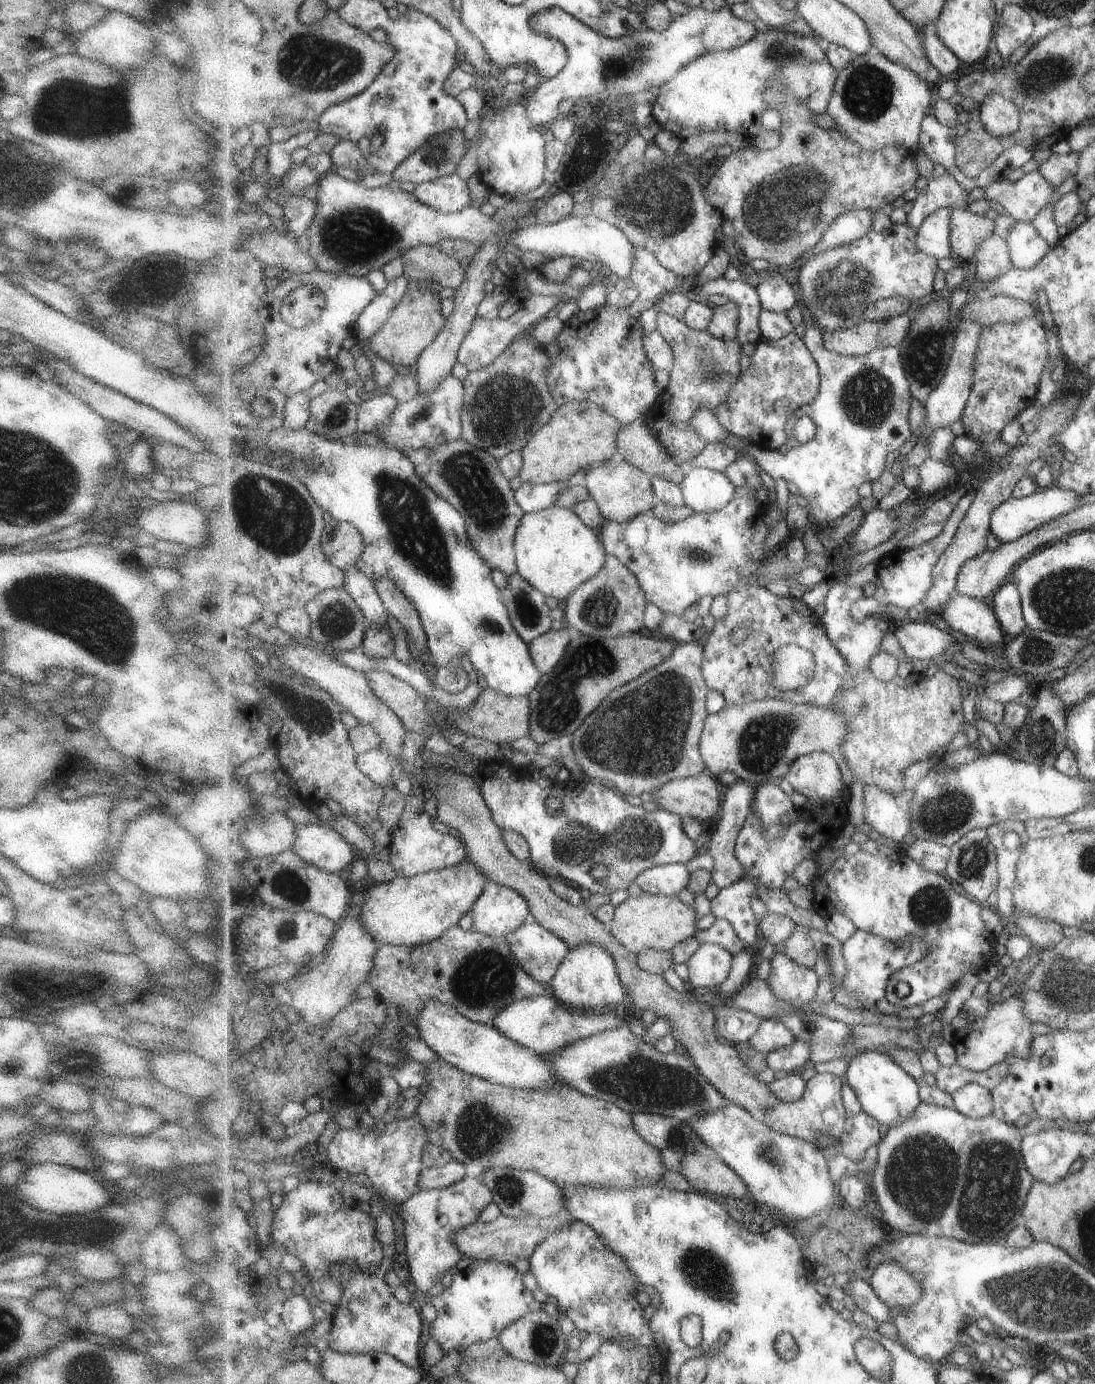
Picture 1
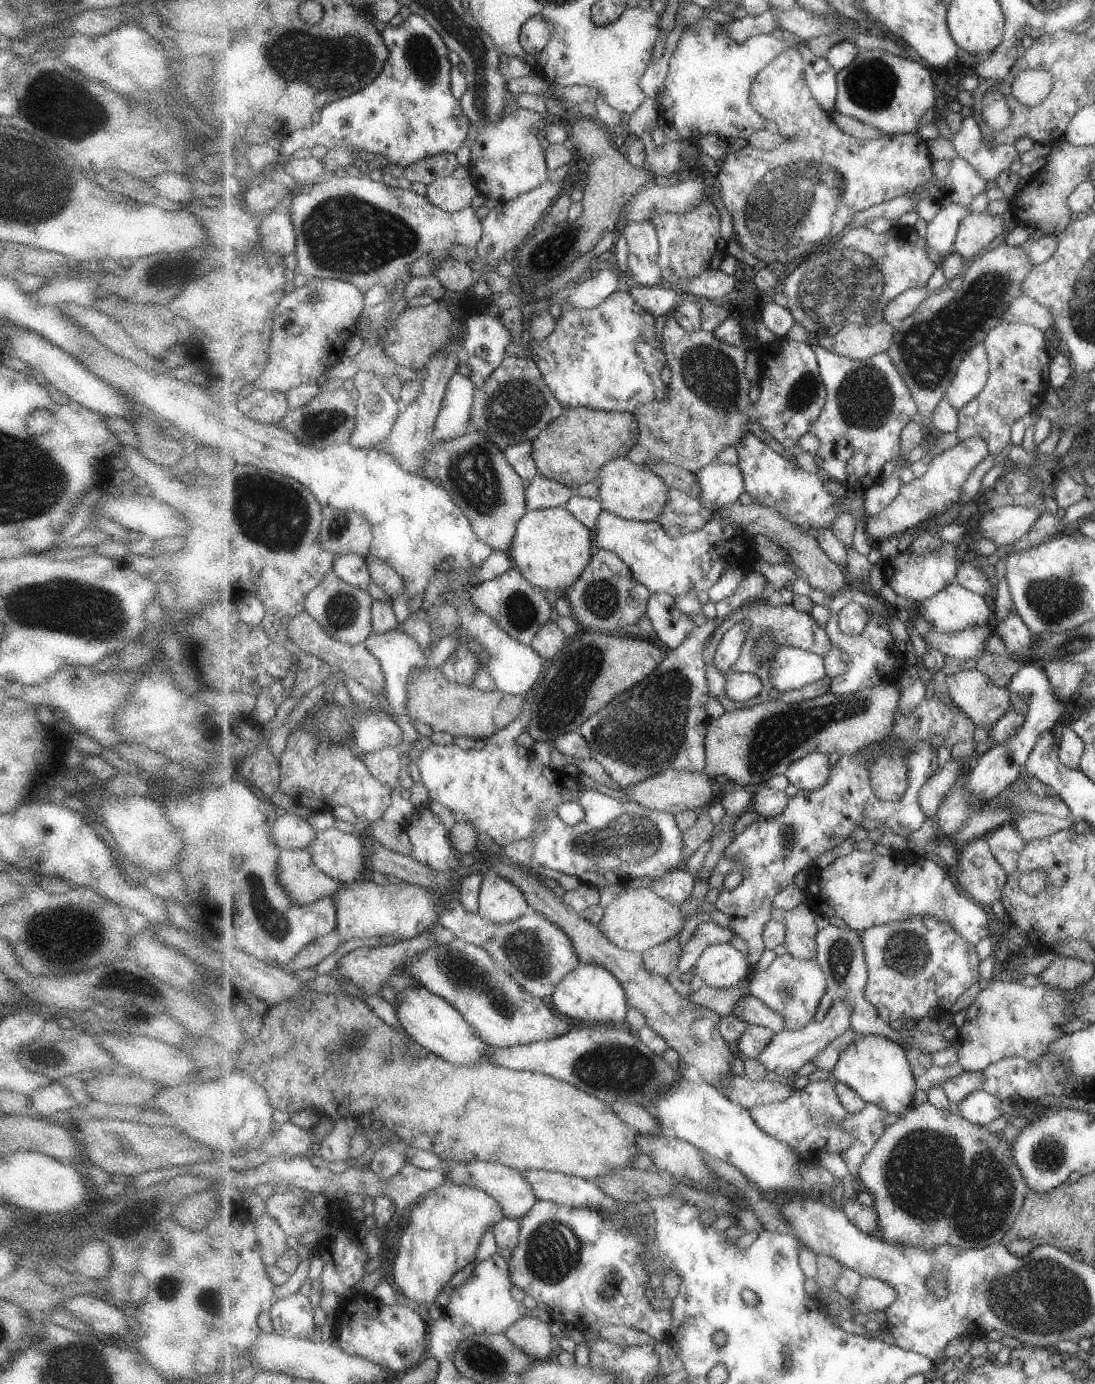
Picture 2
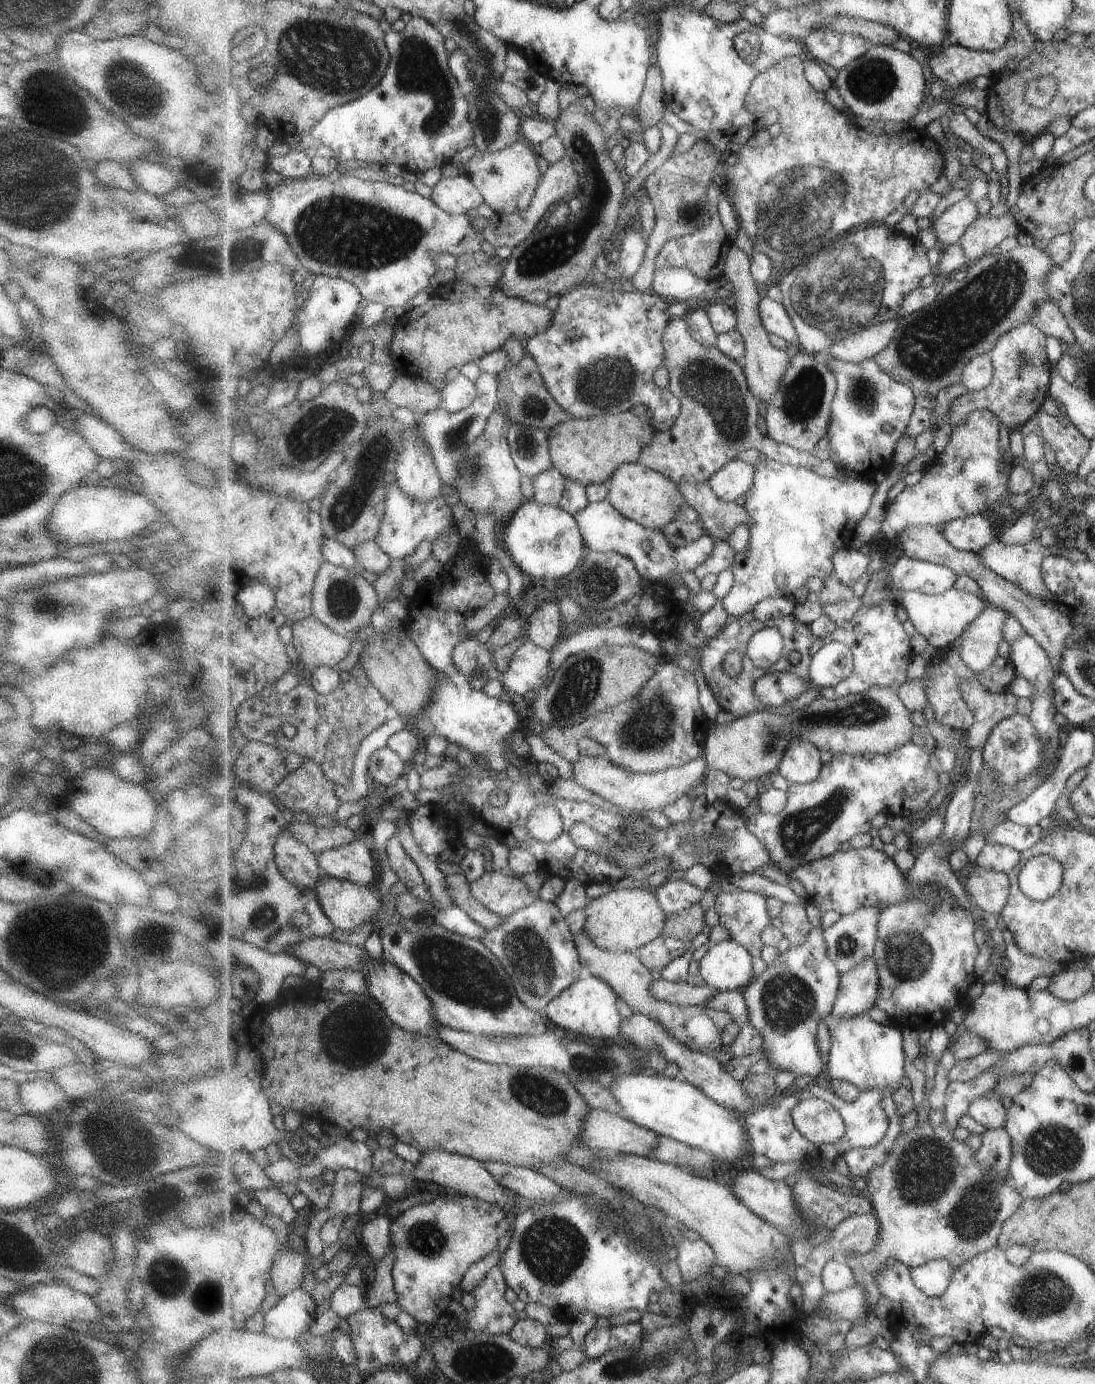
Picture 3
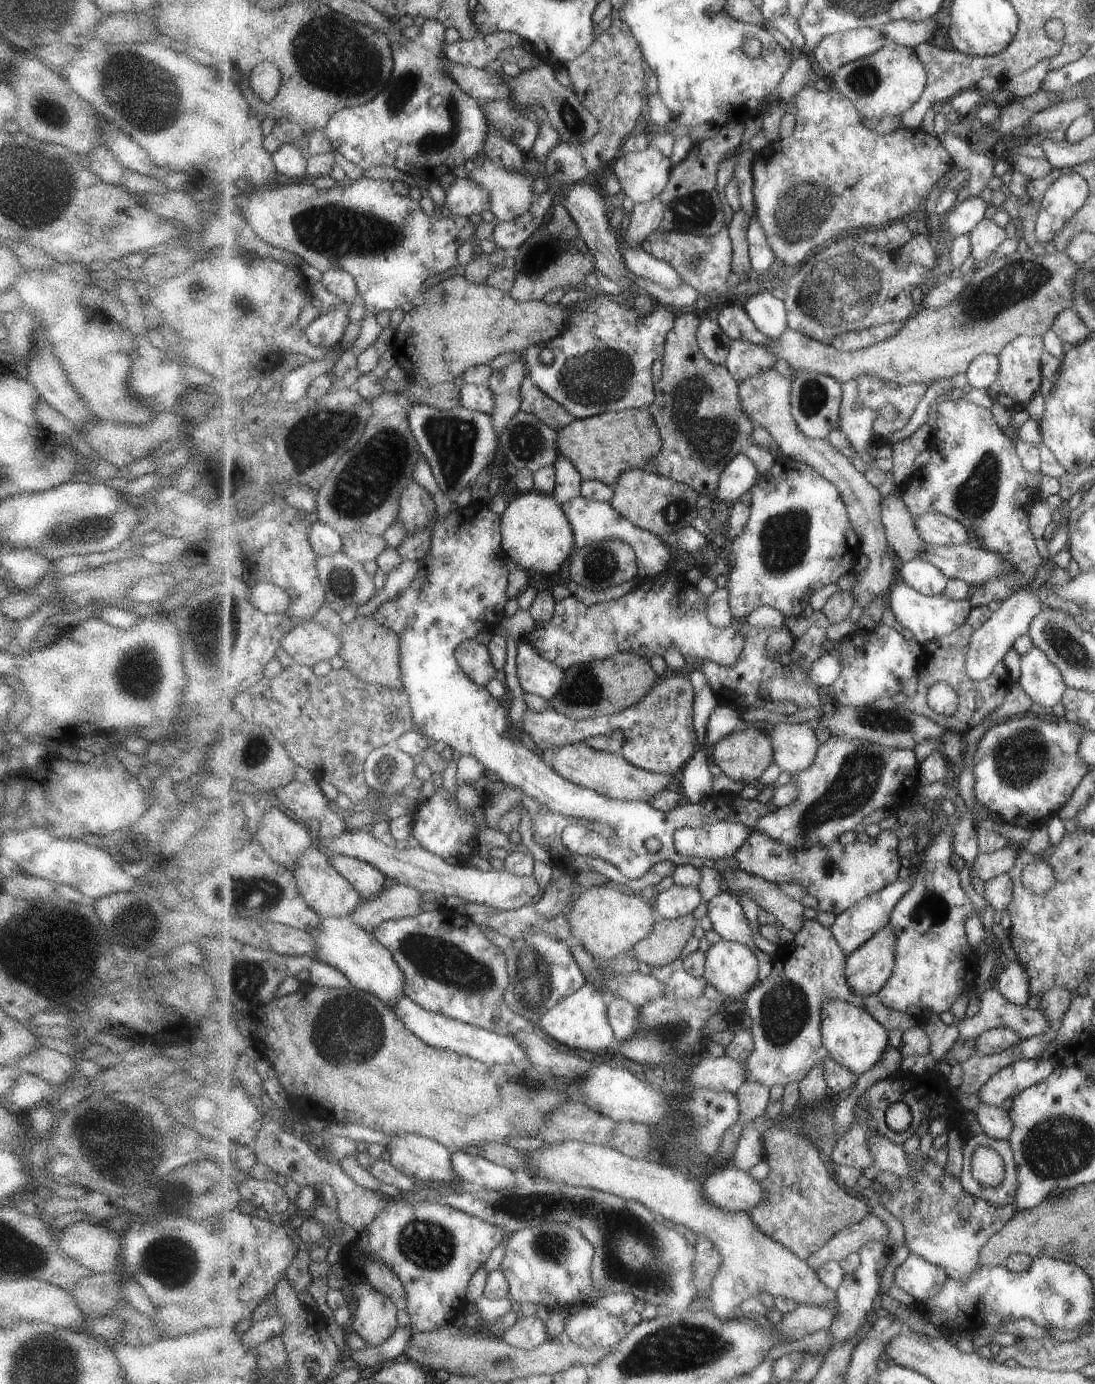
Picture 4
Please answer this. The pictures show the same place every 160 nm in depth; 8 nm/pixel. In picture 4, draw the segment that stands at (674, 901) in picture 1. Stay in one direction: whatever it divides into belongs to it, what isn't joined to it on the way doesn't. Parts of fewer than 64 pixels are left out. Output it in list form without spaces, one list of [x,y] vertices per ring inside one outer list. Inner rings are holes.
[[[611,885],[587,889],[574,910],[565,914],[571,922],[571,935],[580,938],[583,948],[594,960],[611,960],[624,953],[631,953],[636,945],[647,938],[657,922],[657,915],[648,896],[627,895],[613,889]]]

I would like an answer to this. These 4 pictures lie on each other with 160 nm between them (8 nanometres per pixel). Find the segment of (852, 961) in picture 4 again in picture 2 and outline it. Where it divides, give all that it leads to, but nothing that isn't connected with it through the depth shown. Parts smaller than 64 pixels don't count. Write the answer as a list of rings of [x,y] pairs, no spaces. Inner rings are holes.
[[[847,995],[834,999],[831,1010],[820,1023],[813,1020],[805,1029],[779,1031],[771,1044],[758,1056],[758,1059],[769,1071],[777,1074],[779,1079],[791,1080],[799,1068],[803,1068],[807,1062],[812,1062],[819,1052],[829,1046],[830,1042],[852,1029],[852,1018],[855,1011],[855,1005]]]

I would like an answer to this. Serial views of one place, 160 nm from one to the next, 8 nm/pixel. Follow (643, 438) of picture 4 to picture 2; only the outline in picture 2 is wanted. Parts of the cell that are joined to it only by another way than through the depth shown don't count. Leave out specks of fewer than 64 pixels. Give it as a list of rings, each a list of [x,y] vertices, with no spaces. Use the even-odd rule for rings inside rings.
[[[577,407],[565,409],[562,416],[556,418],[534,440],[534,459],[539,467],[539,473],[551,480],[560,482],[574,490],[581,485],[591,483],[599,478],[603,466],[619,457],[626,457],[631,449],[638,444],[640,426],[635,413],[619,411],[601,411],[591,407]]]

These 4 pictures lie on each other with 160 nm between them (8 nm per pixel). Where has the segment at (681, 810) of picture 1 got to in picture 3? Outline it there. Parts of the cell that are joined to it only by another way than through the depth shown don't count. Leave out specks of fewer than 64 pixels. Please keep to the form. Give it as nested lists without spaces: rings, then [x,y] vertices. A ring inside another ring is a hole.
[[[704,752],[685,766],[658,771],[657,773],[636,773],[635,771],[630,771],[615,764],[606,755],[600,757],[579,755],[578,761],[571,764],[571,779],[604,800],[636,813],[657,809],[663,811],[667,805],[678,801],[682,796],[696,796],[701,793],[704,776],[709,768]]]

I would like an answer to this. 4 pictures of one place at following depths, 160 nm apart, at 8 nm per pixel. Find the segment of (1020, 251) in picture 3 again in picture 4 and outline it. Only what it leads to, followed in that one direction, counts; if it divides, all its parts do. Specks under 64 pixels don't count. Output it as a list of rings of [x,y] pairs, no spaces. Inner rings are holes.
[[[1027,249],[1024,252],[1017,250],[1010,256],[996,258],[991,264],[982,268],[973,268],[967,274],[967,290],[949,306],[939,309],[929,309],[920,306],[915,314],[911,315],[903,324],[899,333],[885,342],[865,350],[843,353],[836,350],[832,345],[817,342],[813,338],[797,330],[789,329],[781,337],[773,339],[769,348],[782,358],[791,367],[793,373],[801,370],[811,370],[820,374],[827,374],[837,378],[839,382],[853,381],[863,374],[877,376],[882,380],[895,382],[899,386],[923,384],[933,386],[939,380],[953,379],[956,375],[966,374],[971,362],[984,353],[999,355],[999,352],[1023,334],[1029,336],[1043,336],[1051,330],[1057,316],[1072,308],[1075,304],[1075,274],[1079,272],[1079,264],[1067,258],[1064,252],[1056,254],[1037,254]]]

